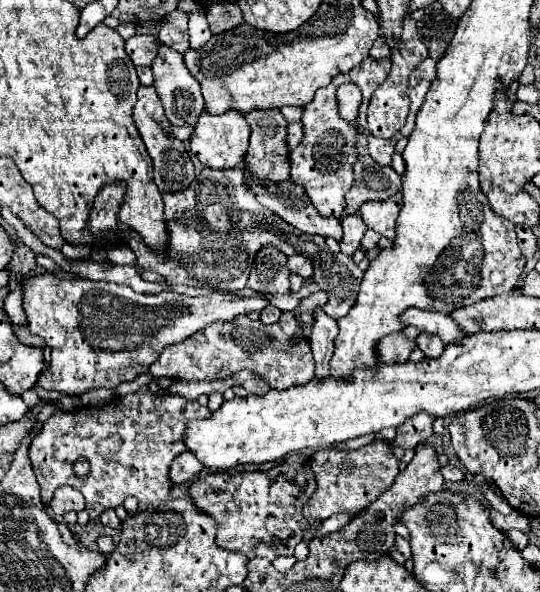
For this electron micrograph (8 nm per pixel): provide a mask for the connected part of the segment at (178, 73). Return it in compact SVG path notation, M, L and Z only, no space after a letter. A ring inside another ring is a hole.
M160 45L160 57L152 63L152 73L154 73L154 89L164 105L164 115L172 125L196 125L196 119L200 111L204 111L204 99L200 93L198 81L190 75L190 71L184 65L184 59L178 51Z

